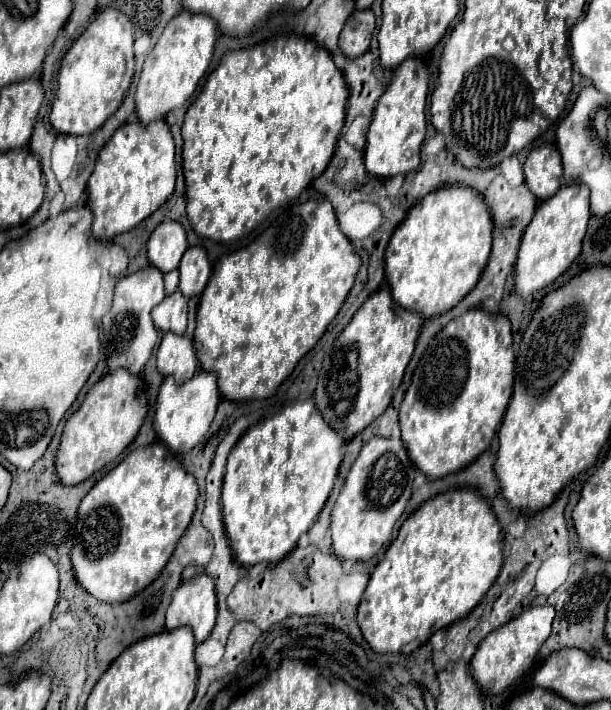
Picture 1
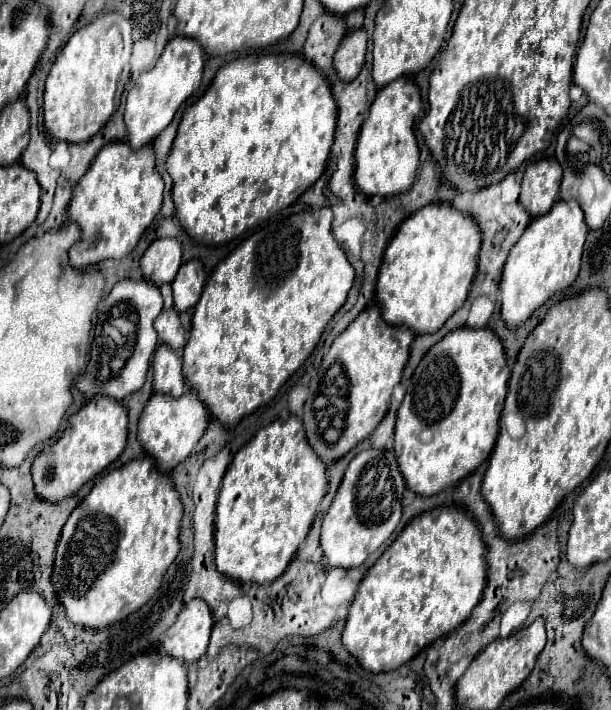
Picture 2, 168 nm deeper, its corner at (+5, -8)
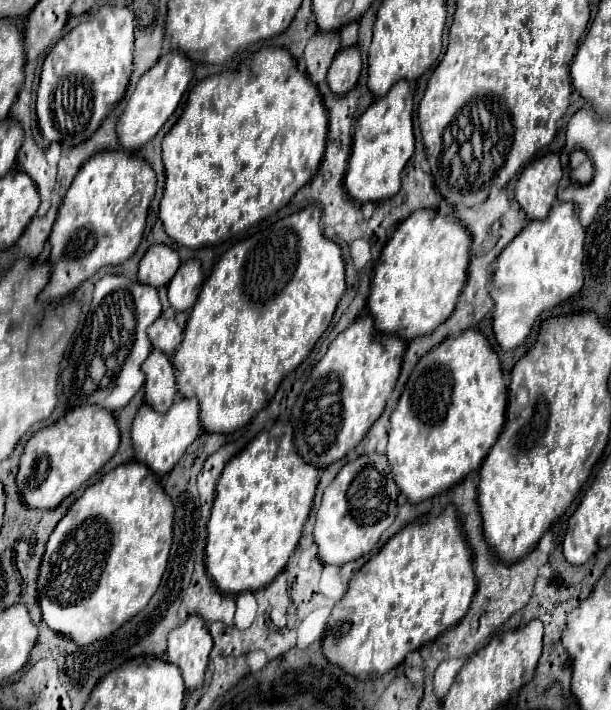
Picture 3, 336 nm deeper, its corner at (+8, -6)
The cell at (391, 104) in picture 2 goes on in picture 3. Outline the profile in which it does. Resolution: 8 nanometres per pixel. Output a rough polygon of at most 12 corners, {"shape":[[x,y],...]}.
{"shape":[[408,82],[360,116],[348,196],[392,198],[414,154]]}

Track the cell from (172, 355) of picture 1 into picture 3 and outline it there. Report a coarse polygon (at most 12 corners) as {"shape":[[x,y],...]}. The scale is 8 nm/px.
{"shape":[[152,350],[146,374],[146,404],[166,412],[178,392],[170,358]]}

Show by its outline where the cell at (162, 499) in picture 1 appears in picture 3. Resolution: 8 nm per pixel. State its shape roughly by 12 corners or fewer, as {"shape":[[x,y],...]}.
{"shape":[[140,462],[52,532],[44,622],[78,644],[154,596],[174,504]]}

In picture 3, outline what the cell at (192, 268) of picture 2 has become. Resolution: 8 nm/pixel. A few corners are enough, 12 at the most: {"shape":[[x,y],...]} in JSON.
{"shape":[[200,260],[184,262],[168,284],[176,312],[190,310],[200,294]]}

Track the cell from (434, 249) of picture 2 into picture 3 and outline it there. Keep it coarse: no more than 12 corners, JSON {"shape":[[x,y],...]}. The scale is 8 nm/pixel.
{"shape":[[412,212],[384,246],[368,310],[402,340],[456,308],[472,238]]}

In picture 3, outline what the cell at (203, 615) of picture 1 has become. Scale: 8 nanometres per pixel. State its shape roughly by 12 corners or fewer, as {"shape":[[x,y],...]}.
{"shape":[[190,614],[168,634],[166,656],[188,690],[202,684],[212,638]]}

